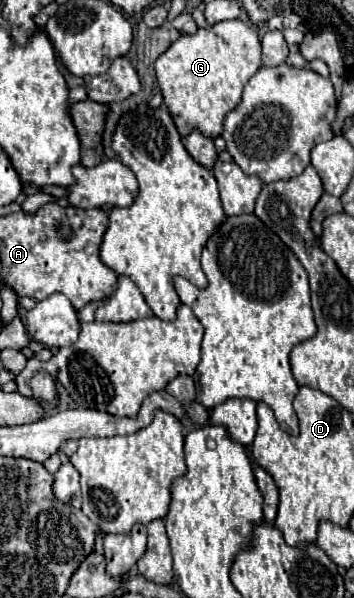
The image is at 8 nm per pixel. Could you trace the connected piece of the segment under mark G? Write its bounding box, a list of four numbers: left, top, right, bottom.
[155,19,261,137]

